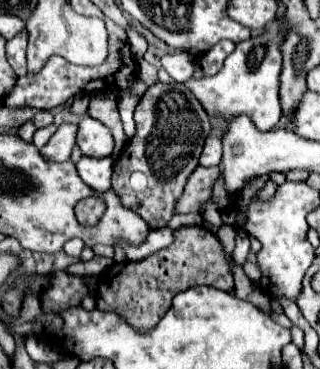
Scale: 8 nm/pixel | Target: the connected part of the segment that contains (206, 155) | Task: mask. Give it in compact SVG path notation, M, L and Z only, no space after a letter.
M210 135L206 139L204 151L200 155L200 165L202 167L212 167L212 165L218 165L220 159L222 159L222 141L220 141L220 137Z

